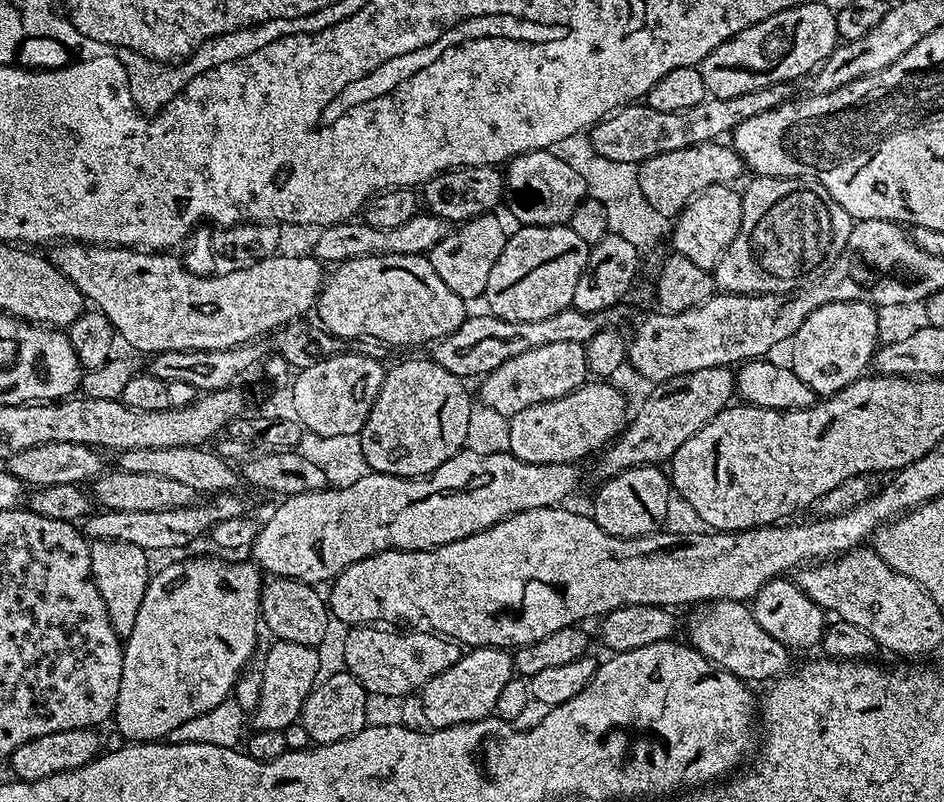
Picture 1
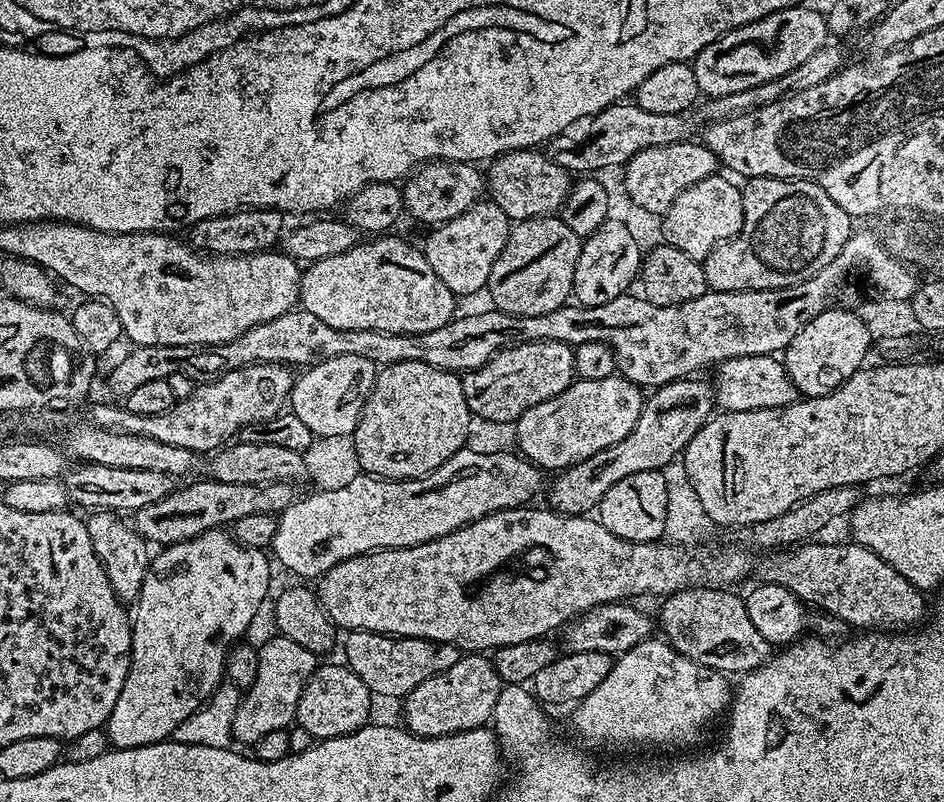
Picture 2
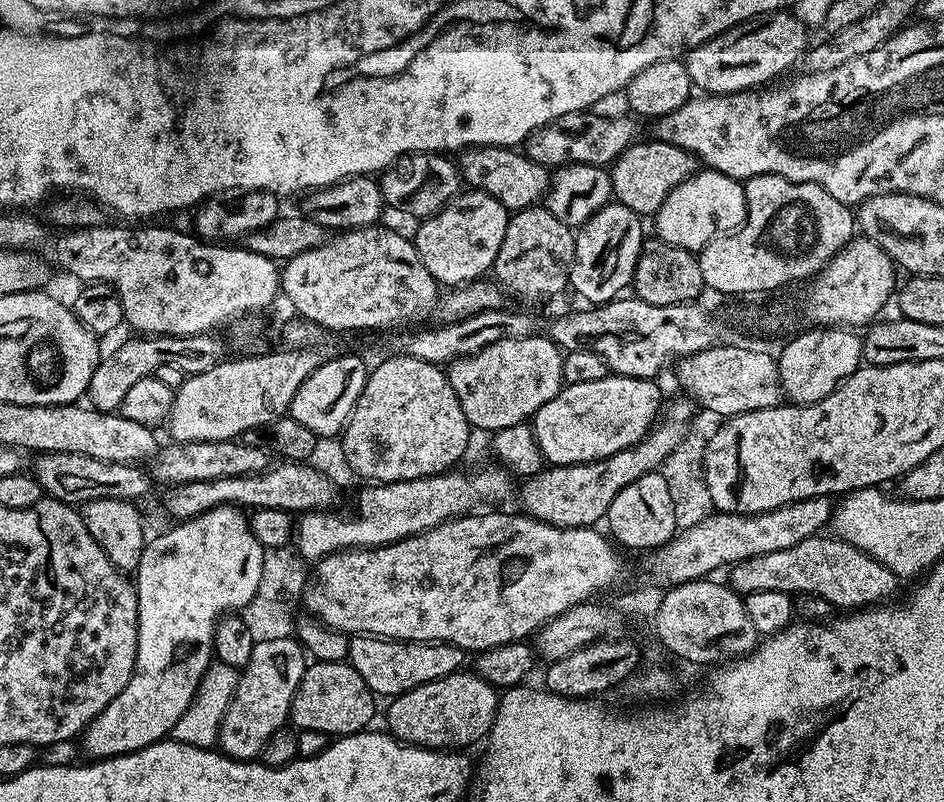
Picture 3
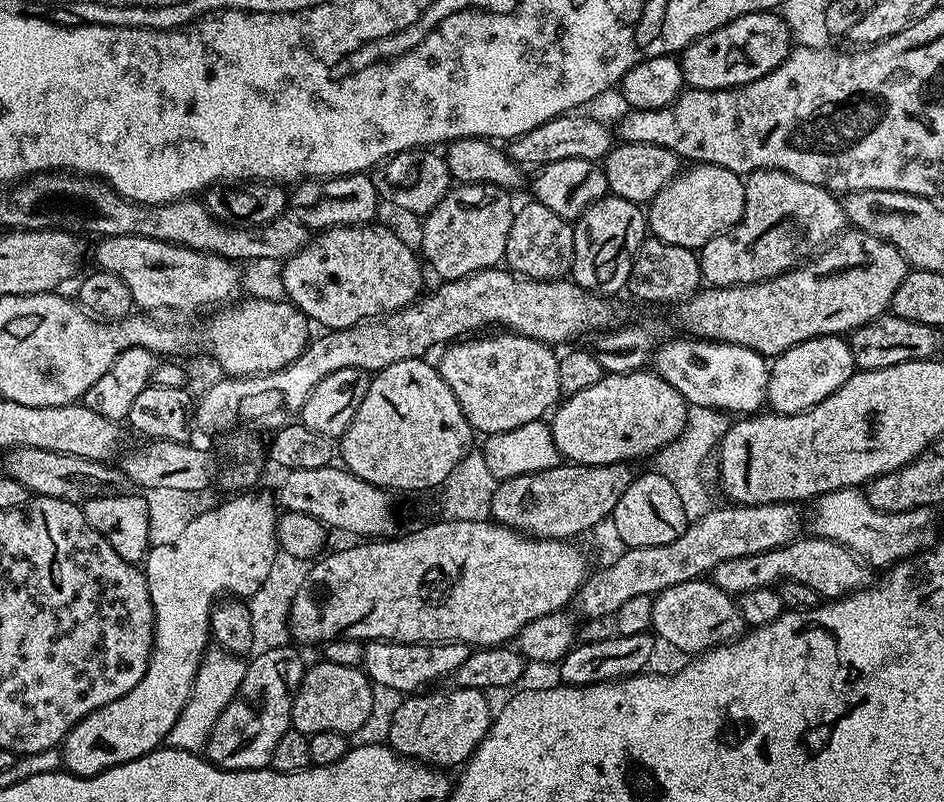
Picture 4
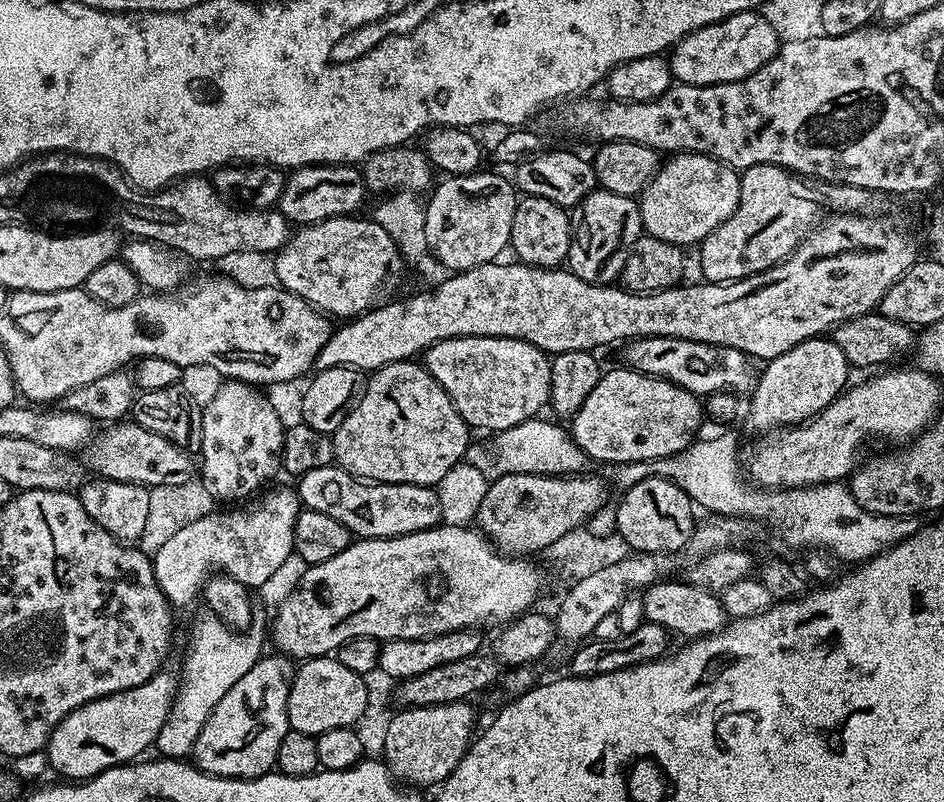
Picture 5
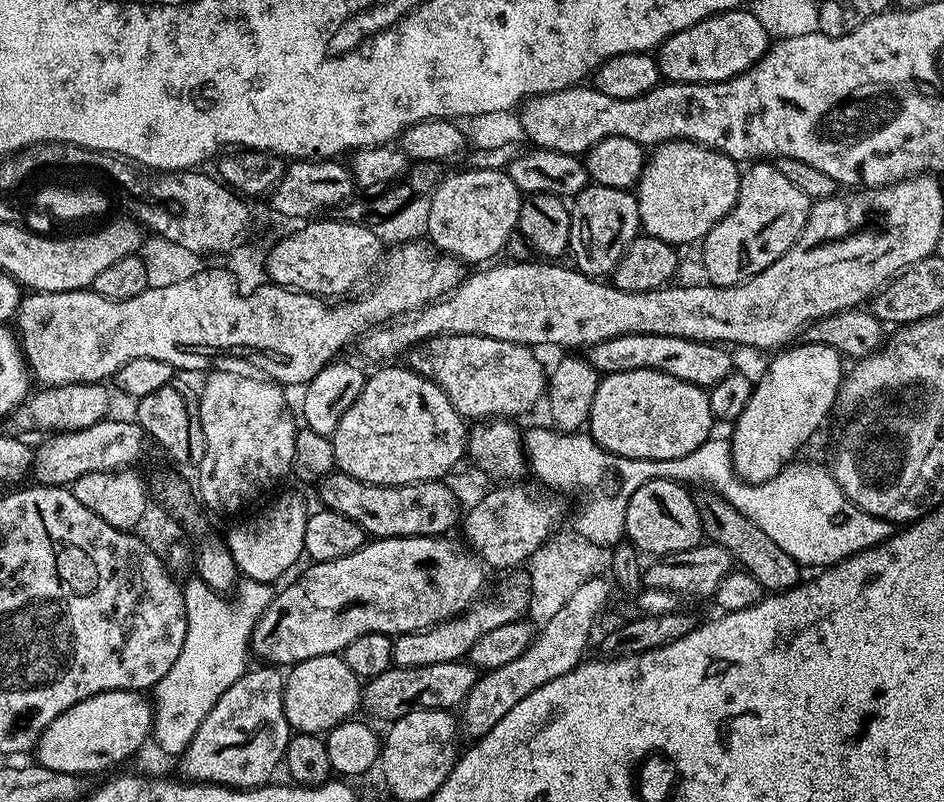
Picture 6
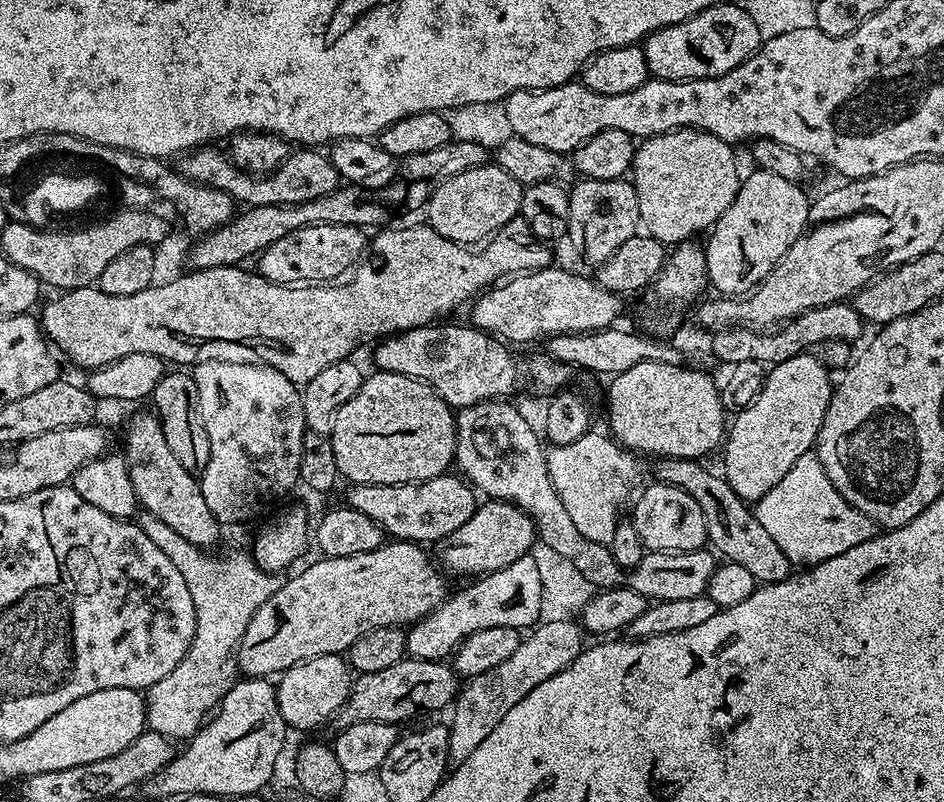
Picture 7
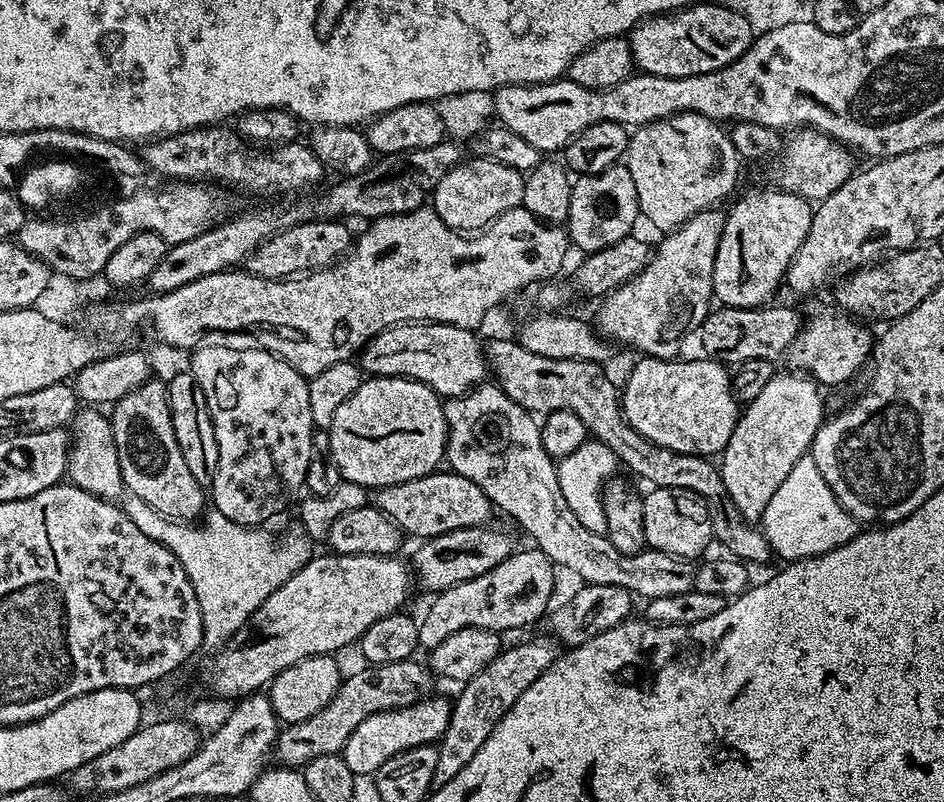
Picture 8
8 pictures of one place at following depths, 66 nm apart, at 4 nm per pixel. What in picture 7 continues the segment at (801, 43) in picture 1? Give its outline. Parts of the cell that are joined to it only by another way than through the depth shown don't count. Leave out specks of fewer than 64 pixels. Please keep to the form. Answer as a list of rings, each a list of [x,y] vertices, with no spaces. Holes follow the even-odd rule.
[[[717,2],[713,8],[702,10],[674,26],[659,28],[658,31],[650,33],[643,41],[642,47],[648,59],[648,70],[653,77],[662,80],[697,80],[698,78],[714,78],[734,70],[746,58],[750,58],[760,47],[762,39],[759,36],[757,26],[750,15],[739,3],[724,4]]]

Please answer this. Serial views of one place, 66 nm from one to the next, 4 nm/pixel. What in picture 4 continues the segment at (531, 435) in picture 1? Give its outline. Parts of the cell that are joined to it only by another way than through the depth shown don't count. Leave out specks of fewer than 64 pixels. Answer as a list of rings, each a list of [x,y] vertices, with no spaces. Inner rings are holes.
[[[655,371],[614,372],[559,401],[550,416],[552,441],[561,457],[574,464],[633,462],[678,440],[687,426],[689,407]]]

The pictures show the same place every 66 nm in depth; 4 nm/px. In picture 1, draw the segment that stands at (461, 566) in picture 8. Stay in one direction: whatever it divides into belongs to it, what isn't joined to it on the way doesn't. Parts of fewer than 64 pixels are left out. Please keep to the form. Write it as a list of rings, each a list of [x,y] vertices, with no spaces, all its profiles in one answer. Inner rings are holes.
[[[731,367],[707,368],[670,378],[657,383],[653,388],[656,389],[641,402],[637,412],[635,409],[618,439],[599,453],[597,481],[609,480],[611,476],[631,468],[640,468],[643,464],[660,466],[671,461],[672,455],[678,446],[682,446],[682,442],[686,442],[686,438],[694,438],[694,434],[698,434],[706,422],[710,422],[721,410],[733,403],[736,377]]]

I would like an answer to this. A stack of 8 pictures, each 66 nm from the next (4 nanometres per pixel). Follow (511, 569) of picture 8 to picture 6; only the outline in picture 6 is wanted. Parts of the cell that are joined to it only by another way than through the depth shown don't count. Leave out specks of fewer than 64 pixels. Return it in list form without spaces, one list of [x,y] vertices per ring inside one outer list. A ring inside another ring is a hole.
[[[527,579],[508,580],[505,584],[497,586],[493,596],[487,596],[477,599],[476,603],[470,605],[466,611],[451,616],[441,624],[435,624],[433,628],[426,628],[419,632],[403,632],[402,635],[395,637],[392,642],[393,665],[398,668],[413,668],[434,666],[437,662],[464,660],[468,651],[474,646],[474,642],[482,638],[482,634],[487,634],[498,626],[506,626],[515,620],[523,620],[529,615],[528,603],[531,594]]]

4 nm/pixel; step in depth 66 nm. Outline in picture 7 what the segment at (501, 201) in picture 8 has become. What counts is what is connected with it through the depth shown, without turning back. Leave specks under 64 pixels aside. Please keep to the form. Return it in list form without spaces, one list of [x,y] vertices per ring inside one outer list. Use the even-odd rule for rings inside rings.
[[[494,162],[483,164],[481,168],[471,168],[442,182],[442,186],[434,190],[426,205],[426,223],[450,242],[465,246],[479,245],[487,241],[493,232],[506,226],[506,222],[520,216],[524,189],[525,185],[510,178],[510,174]]]

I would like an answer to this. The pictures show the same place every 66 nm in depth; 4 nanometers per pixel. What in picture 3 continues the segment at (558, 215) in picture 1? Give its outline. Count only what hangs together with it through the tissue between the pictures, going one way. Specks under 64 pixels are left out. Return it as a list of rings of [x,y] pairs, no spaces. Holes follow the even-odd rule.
[[[470,148],[458,156],[463,181],[472,190],[479,190],[498,198],[510,210],[539,205],[550,191],[549,169],[534,162],[523,151],[510,148]]]

